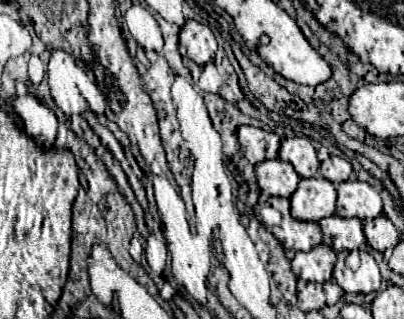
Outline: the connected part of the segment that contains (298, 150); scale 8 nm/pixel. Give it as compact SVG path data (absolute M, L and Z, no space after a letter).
M293 136L285 138L279 148L279 158L283 162L293 164L297 174L301 178L311 178L319 170L319 160L313 144L309 142L307 136Z

